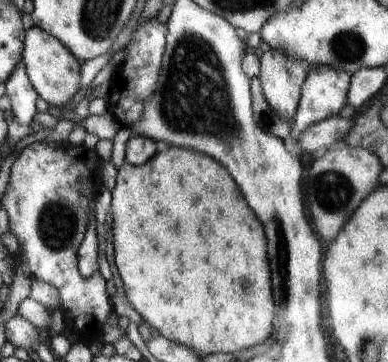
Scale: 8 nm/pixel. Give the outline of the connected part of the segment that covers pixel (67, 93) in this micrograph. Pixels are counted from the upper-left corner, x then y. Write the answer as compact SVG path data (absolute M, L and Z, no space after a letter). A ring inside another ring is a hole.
M38 26L27 28L23 45L21 61L36 94L48 105L65 107L80 90L81 66L76 57L59 40Z

